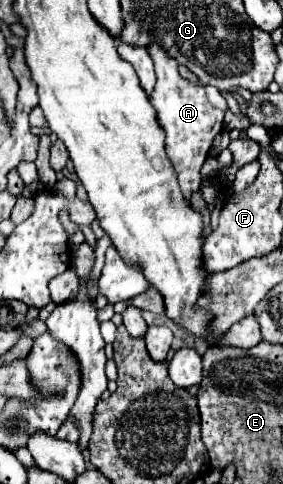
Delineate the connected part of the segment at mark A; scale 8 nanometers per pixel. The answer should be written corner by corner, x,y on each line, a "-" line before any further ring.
153,42
153,46
147,50
155,62
155,72
157,72
157,84
155,84
155,90
149,96
149,100
157,110
157,120
161,124
161,128
165,130
165,150
177,170
179,186
189,200
191,194
201,184
199,170
201,170
203,162
207,160
207,154
213,146
213,138
223,128
225,112
211,106
211,102
205,96
205,88
201,84
193,84
179,76
177,60
169,58
169,54
165,54
165,48
159,42

